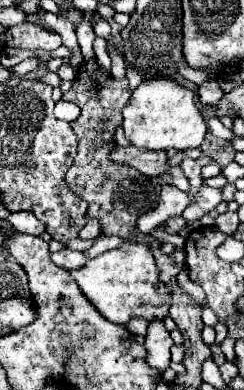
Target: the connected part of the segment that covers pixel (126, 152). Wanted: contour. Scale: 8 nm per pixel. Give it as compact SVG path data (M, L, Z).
M116 148L112 152L112 160L118 164L128 164L146 176L164 176L170 170L168 156L164 150L148 150L148 148Z

